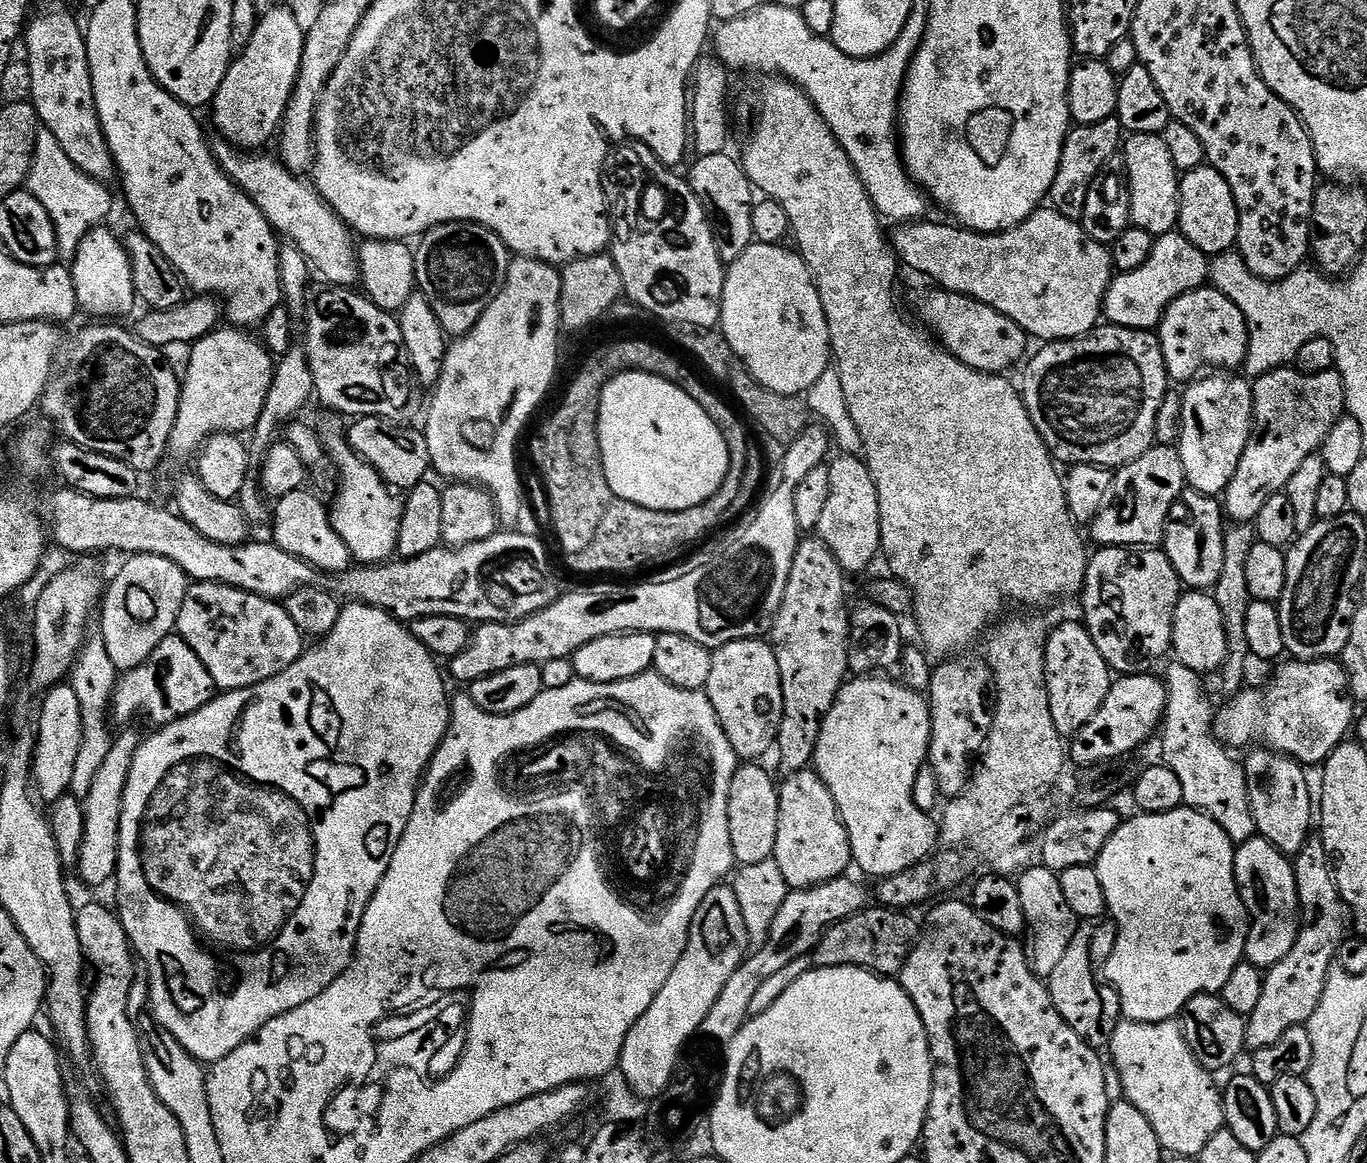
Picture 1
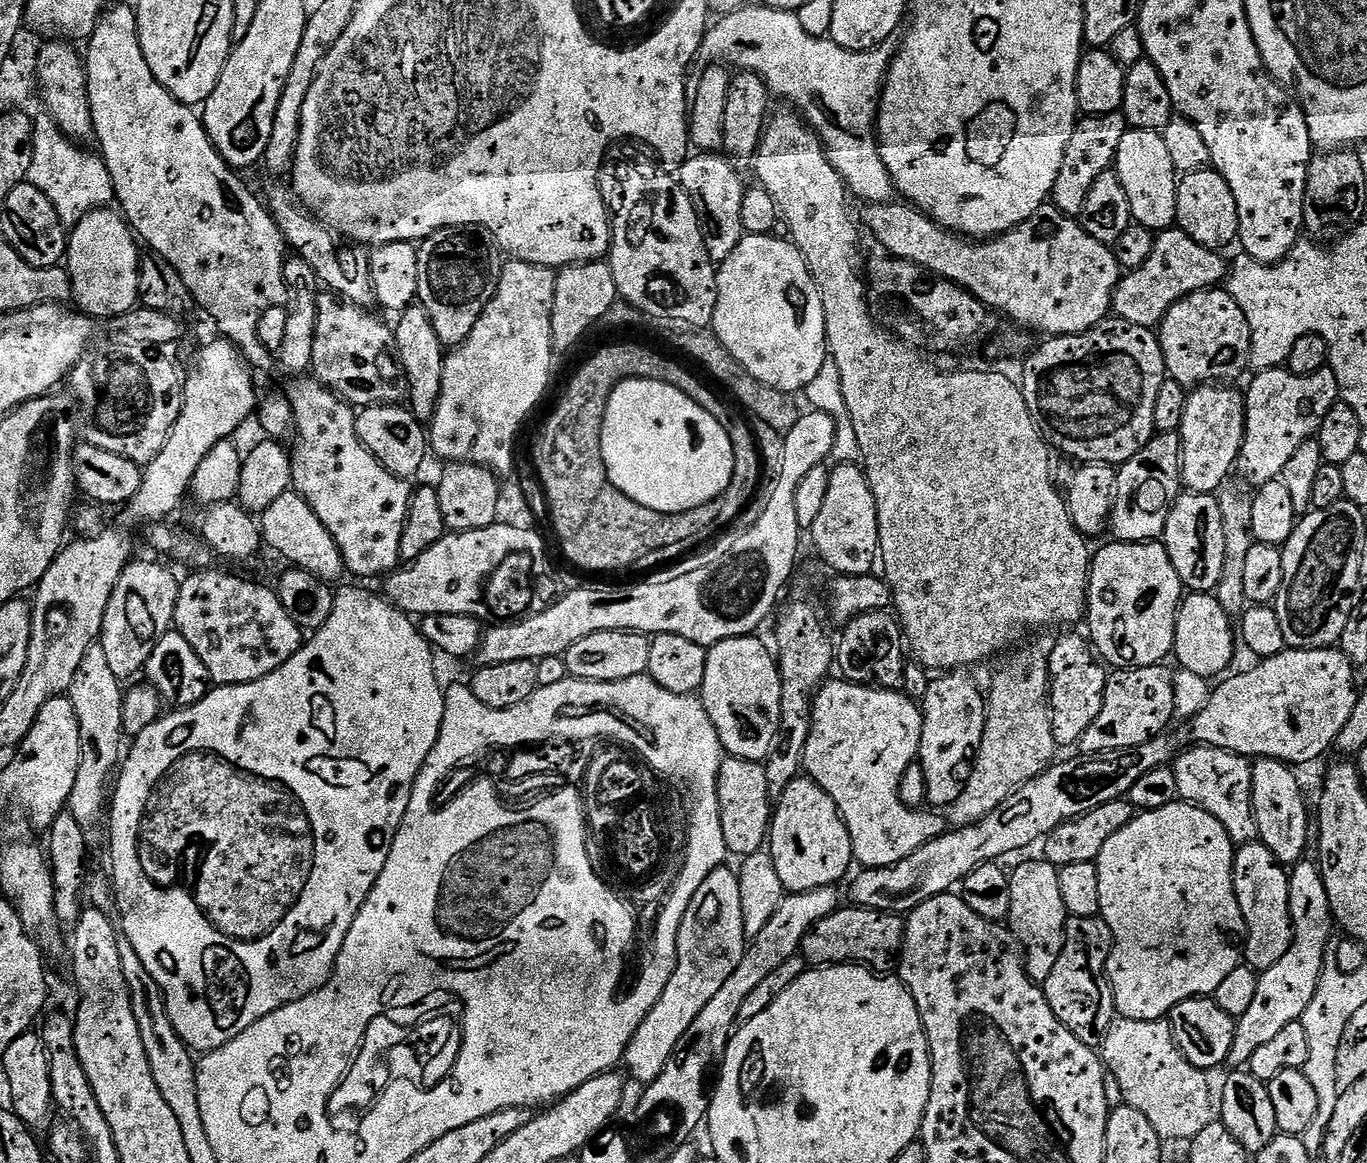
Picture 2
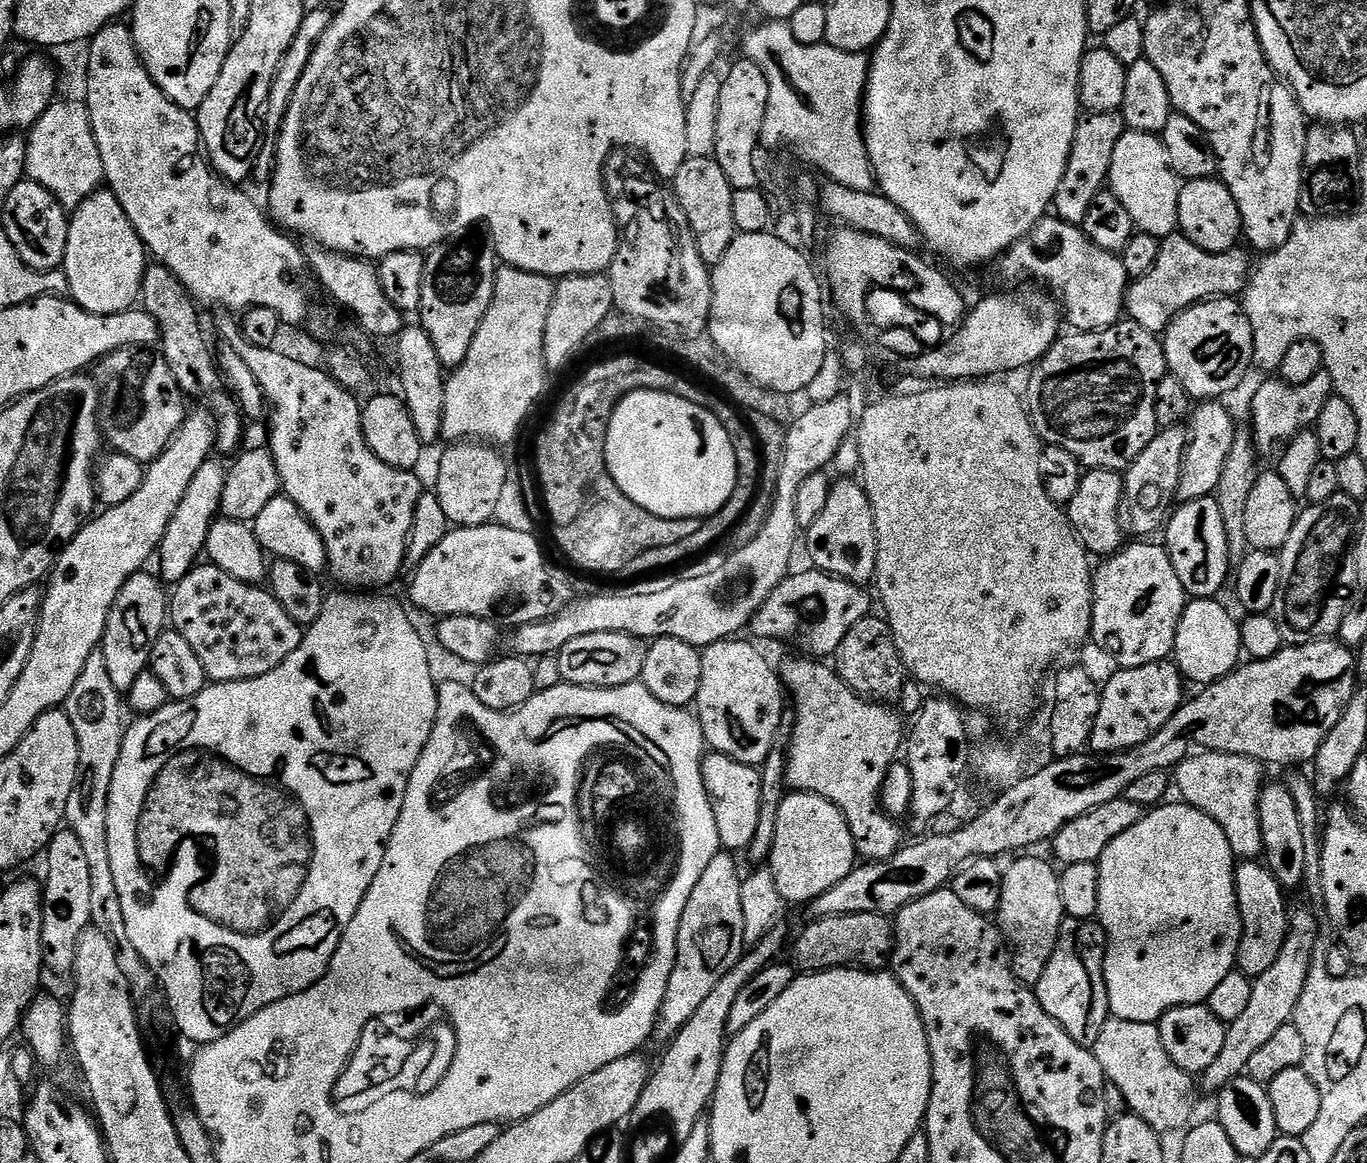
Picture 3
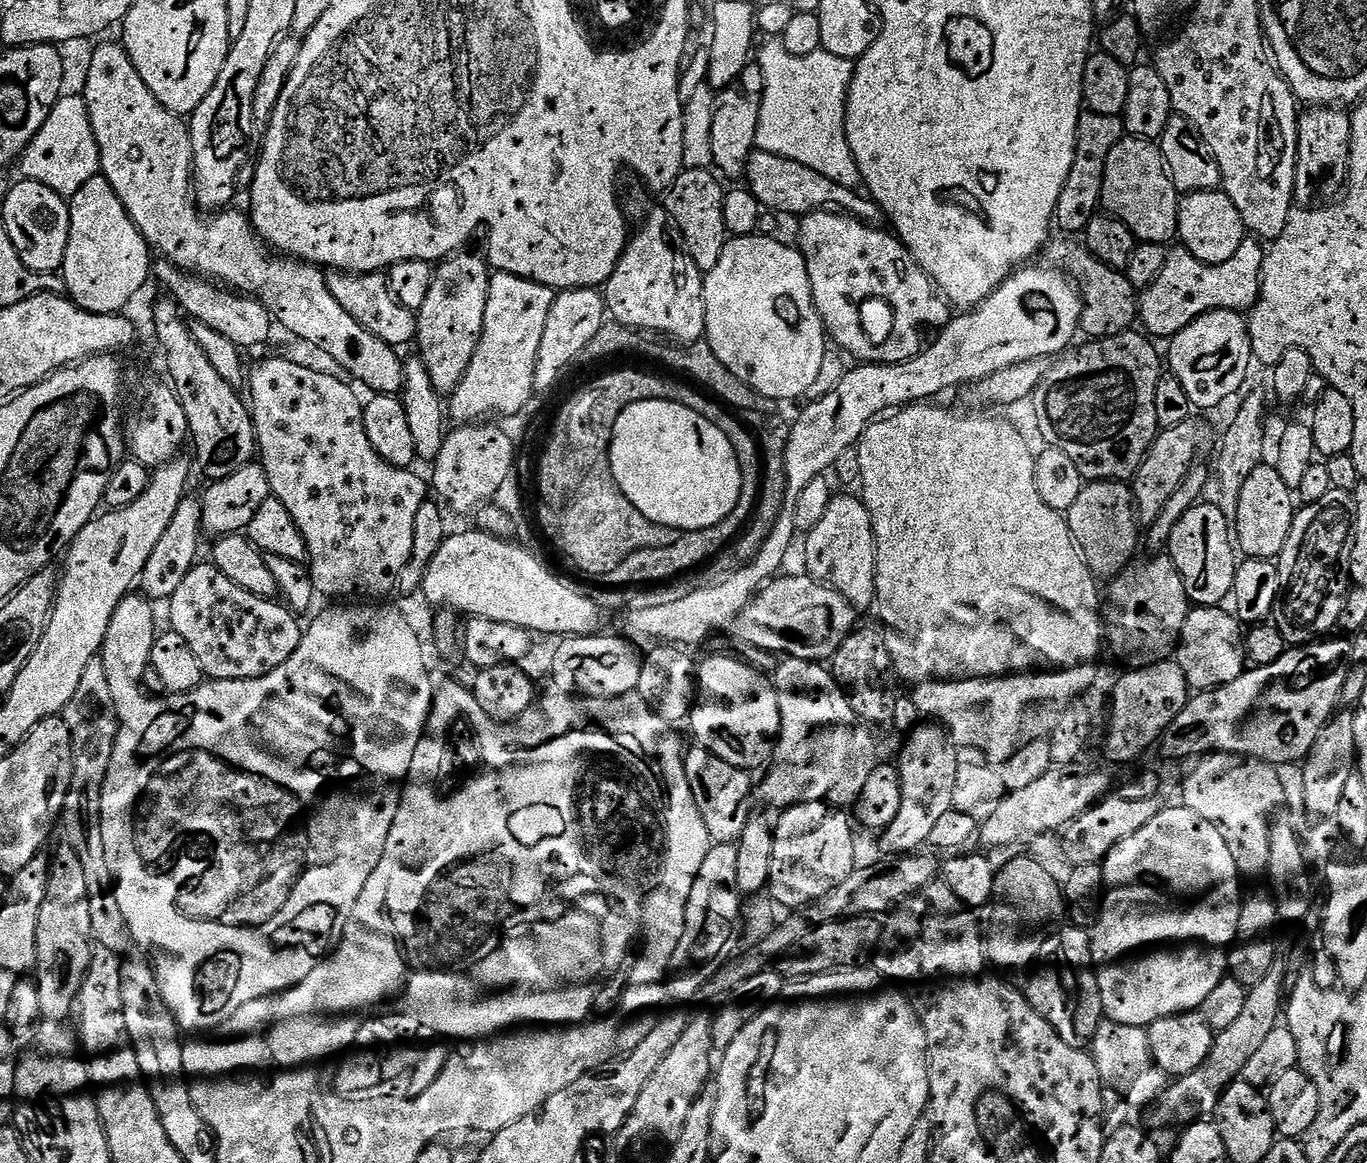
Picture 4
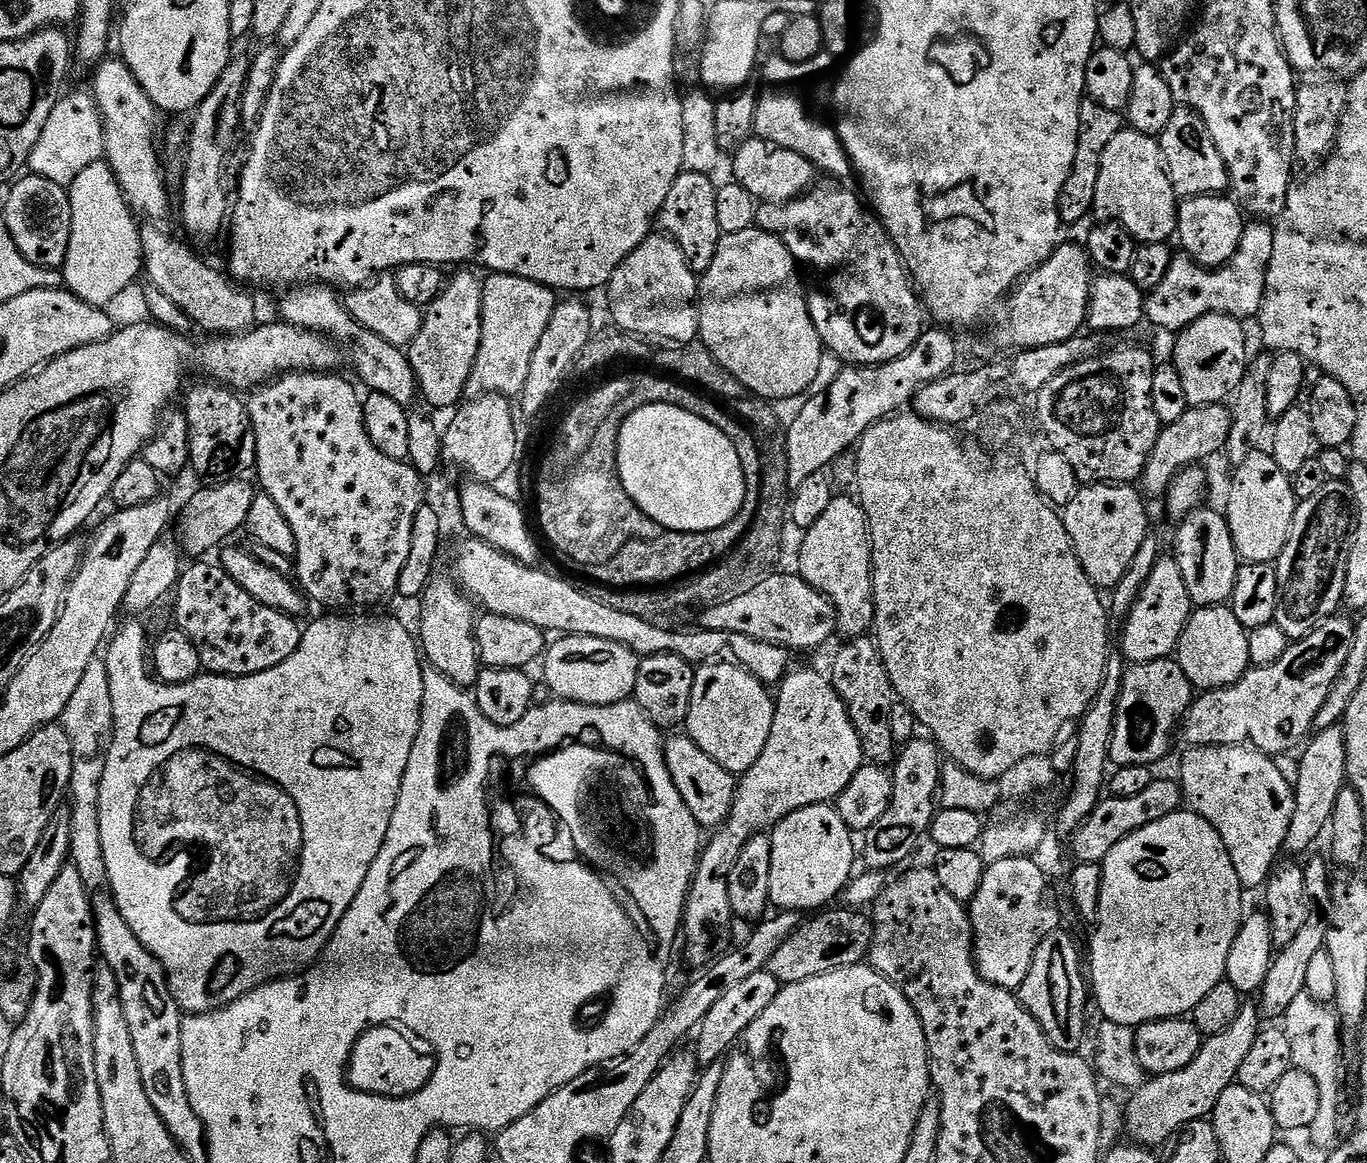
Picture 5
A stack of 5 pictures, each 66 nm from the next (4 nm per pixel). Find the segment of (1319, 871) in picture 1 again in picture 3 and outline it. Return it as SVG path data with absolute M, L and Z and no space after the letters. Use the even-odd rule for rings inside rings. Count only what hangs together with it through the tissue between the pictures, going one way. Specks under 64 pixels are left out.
M1293 907L1290 912L1288 937L1282 946L1282 954L1278 954L1278 962L1266 970L1266 974L1252 980L1252 993L1246 1011L1233 1023L1227 1025L1226 1046L1222 1046L1222 1054L1214 1061L1214 1066L1207 1068L1202 1074L1202 1084L1219 1093L1232 1080L1245 1075L1250 1058L1283 1024L1289 1023L1295 1014L1295 1007L1302 997L1306 986L1307 974L1311 968L1311 954L1314 951L1315 938L1319 934L1319 922L1312 909Z

